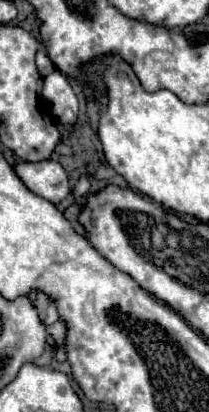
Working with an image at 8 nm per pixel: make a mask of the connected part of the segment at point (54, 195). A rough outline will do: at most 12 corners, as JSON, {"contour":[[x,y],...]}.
{"contour":[[58,161],[20,163],[30,191],[54,205],[70,195]]}

